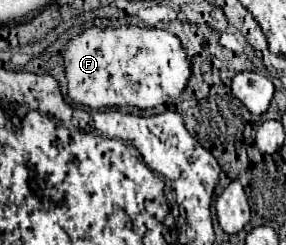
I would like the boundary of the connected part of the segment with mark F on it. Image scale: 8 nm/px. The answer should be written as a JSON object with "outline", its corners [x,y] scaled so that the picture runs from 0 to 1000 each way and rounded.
{"outline":[[[430,102],[409,118],[353,118],[353,110],[311,110],[290,135],[241,159],[241,176],[220,200],[220,273],[227,273],[227,322],[234,322],[234,388],[255,420],[353,445],[353,437],[479,437],[493,453],[535,445],[549,429],[577,429],[591,404],[626,404],[647,371],[675,290],[668,249],[633,184],[626,151],[598,143],[577,118],[521,118],[521,110],[479,110],[479,102]]]}

